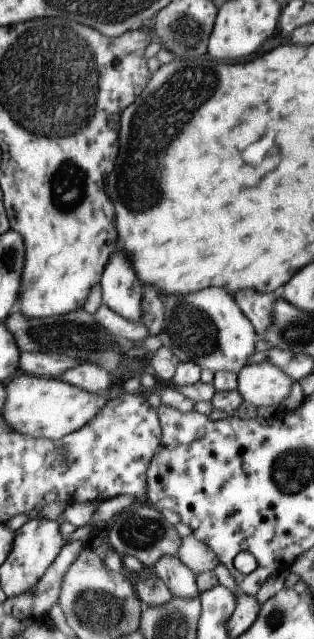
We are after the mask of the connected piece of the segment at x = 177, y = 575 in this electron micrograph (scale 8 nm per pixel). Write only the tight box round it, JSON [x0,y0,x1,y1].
[153,555,199,600]

